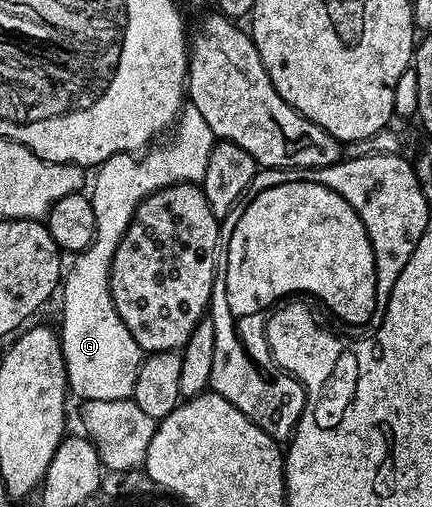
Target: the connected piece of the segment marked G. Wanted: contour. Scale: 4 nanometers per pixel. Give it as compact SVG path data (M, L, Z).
M188 103L182 104L172 133L173 138L166 145L158 144L140 155L116 153L96 166L93 193L88 194L95 211L95 235L88 247L70 260L73 261L70 265L68 262L59 289L59 336L65 377L69 380L68 392L81 397L82 402L133 396L135 375L139 375L143 350L139 343L135 343L131 331L127 331L123 319L119 319L119 311L115 311L115 303L111 299L109 276L115 247L119 247L141 201L168 185L201 182L215 144L211 127L207 127L203 114Z

